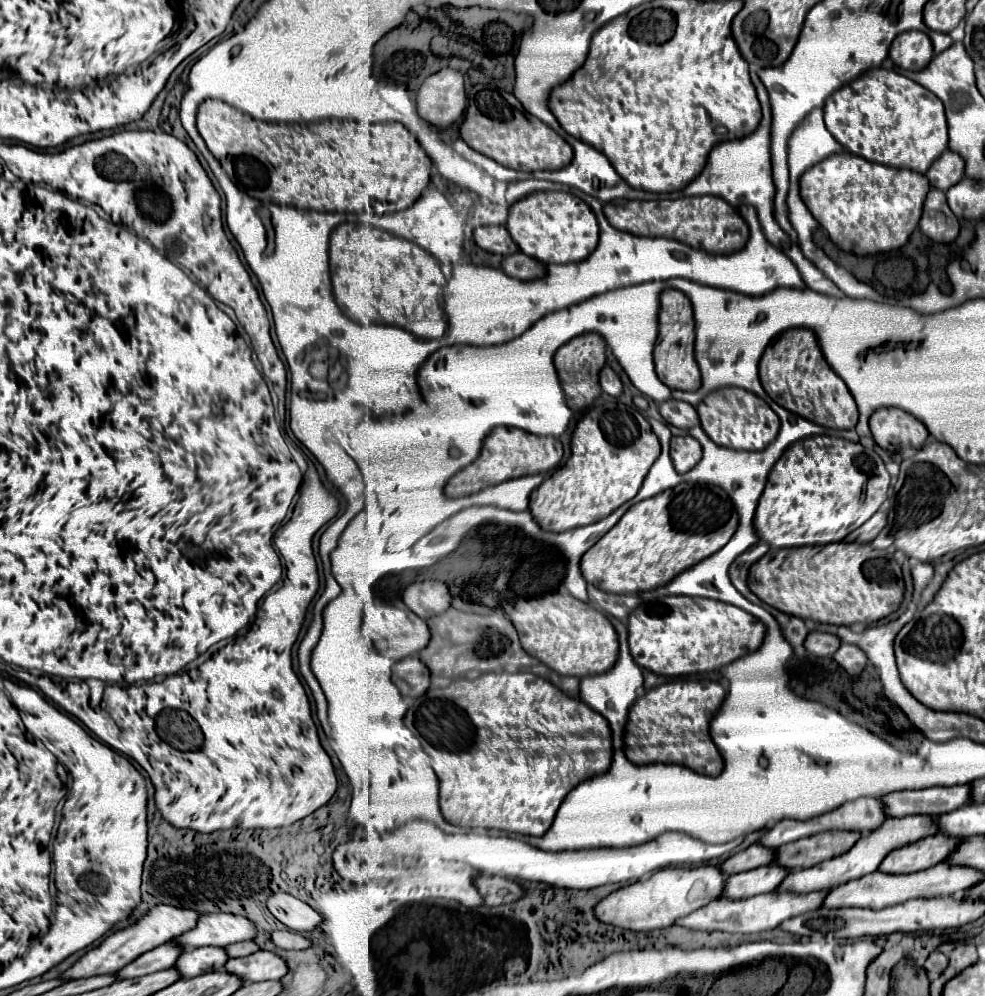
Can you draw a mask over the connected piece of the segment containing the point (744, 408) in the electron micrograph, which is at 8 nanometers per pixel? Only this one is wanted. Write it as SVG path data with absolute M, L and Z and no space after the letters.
M722 387L708 393L702 399L702 403L696 407L696 411L698 411L700 425L706 431L706 435L714 443L728 449L760 451L776 439L778 429L780 429L778 415L768 407L768 403L740 387Z

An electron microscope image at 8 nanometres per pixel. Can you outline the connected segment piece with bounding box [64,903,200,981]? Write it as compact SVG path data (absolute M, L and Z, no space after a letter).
M158 903L154 907L148 909L148 913L144 913L134 925L128 925L124 929L114 931L110 937L106 937L100 945L96 945L94 949L90 949L86 955L82 955L78 959L78 963L74 963L64 977L66 979L80 979L80 977L92 977L98 973L114 973L120 971L122 967L126 967L130 961L134 961L136 957L140 957L142 953L168 943L170 939L180 937L180 933L186 933L188 929L192 929L198 921L200 913L196 909L186 909L186 907L174 907L174 905L166 905L166 903Z

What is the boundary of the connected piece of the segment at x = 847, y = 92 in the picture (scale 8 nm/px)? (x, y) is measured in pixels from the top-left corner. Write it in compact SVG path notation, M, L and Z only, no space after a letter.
M884 67L870 69L832 93L824 105L824 121L846 151L874 163L918 173L926 173L948 143L942 101L920 83Z

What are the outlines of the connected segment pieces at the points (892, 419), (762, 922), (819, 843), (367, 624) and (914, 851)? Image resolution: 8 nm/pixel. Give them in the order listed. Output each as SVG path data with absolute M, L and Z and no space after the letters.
M892 407L878 409L872 413L870 431L876 443L890 453L902 447L918 449L928 437L926 427L916 417L912 417L902 409L892 409Z
M822 889L816 893L790 893L790 891L782 891L782 893L766 893L766 895L756 895L750 899L742 899L742 901L730 901L730 899L716 899L712 903L708 903L704 909L698 909L694 913L690 913L688 917L680 919L678 925L690 927L690 929L700 929L700 931L726 931L726 933L762 933L762 931L770 931L774 927L778 927L782 921L788 921L796 915L808 913L808 911L816 911L822 907L826 895L830 893L830 889Z
M828 831L804 837L800 841L778 847L776 861L790 871L808 869L826 859L834 859L846 853L858 841L858 837L860 833L856 831Z
M366 601L364 603L362 631L364 631L364 635L370 635L374 639L374 645L376 645L380 655L390 657L394 661L400 661L404 657L416 655L418 651L422 651L430 643L430 637L432 637L426 621L420 619L410 609L392 607L392 609L386 609L386 611L376 611L376 617L374 617L374 601Z
M936 833L926 837L924 841L916 841L908 847L894 849L880 863L878 871L882 873L916 873L928 869L932 865L944 863L962 843L958 837L948 837L944 833Z

